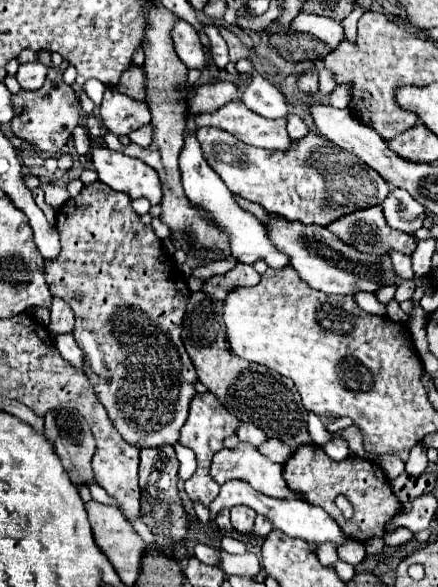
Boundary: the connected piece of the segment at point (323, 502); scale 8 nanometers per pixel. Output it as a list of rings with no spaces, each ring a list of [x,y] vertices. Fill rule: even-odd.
[[[302,445],[286,461],[284,479],[292,491],[298,491],[298,495],[302,495],[302,499],[306,499],[306,503],[314,503],[314,505],[322,507],[326,513],[330,513],[330,517],[338,523],[338,527],[342,527],[342,531],[346,531],[346,535],[354,535],[354,541],[360,541],[360,543],[364,543],[372,537],[384,537],[386,523],[394,515],[398,515],[402,509],[402,503],[392,493],[390,483],[388,483],[384,471],[380,469],[380,465],[370,459],[364,459],[364,457],[348,455],[342,461],[332,461],[320,447]],[[338,495],[344,495],[352,503],[354,515],[350,519],[346,519],[342,515],[342,511],[336,507],[334,499]]]

